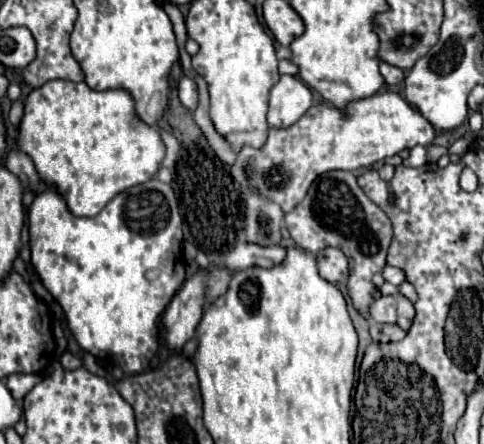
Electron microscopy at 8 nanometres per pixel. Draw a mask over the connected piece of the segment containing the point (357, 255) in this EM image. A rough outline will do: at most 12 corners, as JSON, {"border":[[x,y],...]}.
{"border":[[330,171],[286,215],[298,247],[340,247],[368,317],[390,219],[356,175]]}

